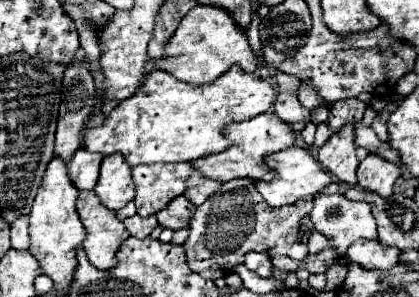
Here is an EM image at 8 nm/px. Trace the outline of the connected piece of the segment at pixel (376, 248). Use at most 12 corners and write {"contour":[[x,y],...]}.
{"contour":[[357,240],[347,258],[367,270],[391,270],[399,248]]}

